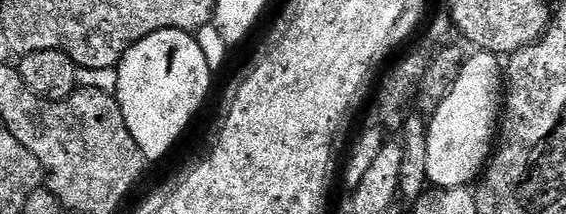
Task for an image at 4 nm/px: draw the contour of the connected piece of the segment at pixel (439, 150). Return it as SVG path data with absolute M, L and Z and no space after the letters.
M475 50L473 54L471 59L469 56L463 62L460 77L456 77L456 85L452 85L448 97L444 97L440 109L436 109L436 113L428 119L427 177L438 189L469 188L483 174L496 143L496 128L500 123L500 96L504 91L504 71L500 66L499 56L491 51Z

